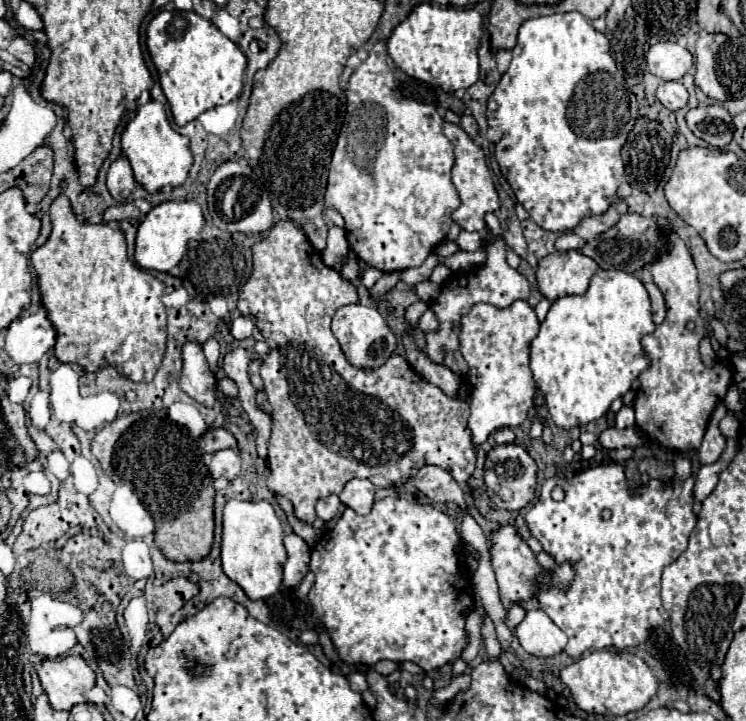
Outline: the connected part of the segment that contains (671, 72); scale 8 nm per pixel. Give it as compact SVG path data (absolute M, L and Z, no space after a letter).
M658 42L646 54L648 72L662 80L680 80L692 68L692 54L676 42Z

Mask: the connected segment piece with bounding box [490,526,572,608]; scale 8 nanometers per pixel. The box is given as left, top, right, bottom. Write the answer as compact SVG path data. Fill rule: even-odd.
M504 526L500 530L496 530L492 534L494 546L492 546L492 568L496 572L496 580L498 580L498 588L500 588L500 600L506 608L514 606L514 604L522 604L526 600L530 600L532 596L536 596L536 592L540 592L542 588L550 586L556 582L556 586L566 586L572 580L572 566L564 564L556 570L556 576L550 582L544 584L536 584L536 578L540 576L542 568L536 562L536 554L526 546L526 542L516 534L514 526Z

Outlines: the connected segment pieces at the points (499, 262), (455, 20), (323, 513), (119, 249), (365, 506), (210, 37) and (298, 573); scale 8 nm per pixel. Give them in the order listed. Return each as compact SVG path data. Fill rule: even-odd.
M496 238L492 244L486 244L488 258L482 268L474 272L456 272L456 276L450 278L440 290L440 296L432 302L432 310L438 316L440 332L426 334L426 352L434 362L444 364L444 354L450 350L458 350L458 320L464 316L474 304L478 302L490 302L496 308L508 308L516 300L528 300L530 286L528 280L514 268L506 264L506 244L504 238Z
M420 4L400 22L388 38L388 56L408 76L438 86L444 92L470 88L480 78L478 48L484 32L482 16L472 8L442 8L438 4Z
M336 494L326 496L326 498L320 498L318 504L316 504L316 514L318 514L318 518L322 518L324 522L328 522L328 520L332 520L332 518L336 516L338 506L340 506L340 500L338 500Z
M58 196L52 202L50 220L52 234L44 246L32 252L32 266L38 274L42 304L58 332L54 348L56 358L60 362L76 362L90 372L98 370L106 362L114 362L130 380L150 382L166 350L166 306L162 304L166 284L130 262L126 238L120 228L80 222L66 196Z
M354 478L340 492L340 500L348 508L352 508L354 512L368 514L372 510L372 504L374 504L374 492L376 492L376 486L370 480Z
M162 10L148 24L146 44L178 126L186 126L210 108L234 102L242 92L246 70L244 52L200 14Z
M290 532L284 536L284 546L288 550L288 560L284 564L284 586L294 588L300 584L310 564L310 546L304 538Z

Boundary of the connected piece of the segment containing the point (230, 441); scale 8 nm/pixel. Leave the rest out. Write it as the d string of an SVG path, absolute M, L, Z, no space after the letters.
M210 430L206 432L206 446L204 446L204 452L216 452L216 450L222 450L222 448L228 448L228 446L238 446L236 438L228 432L228 430Z

